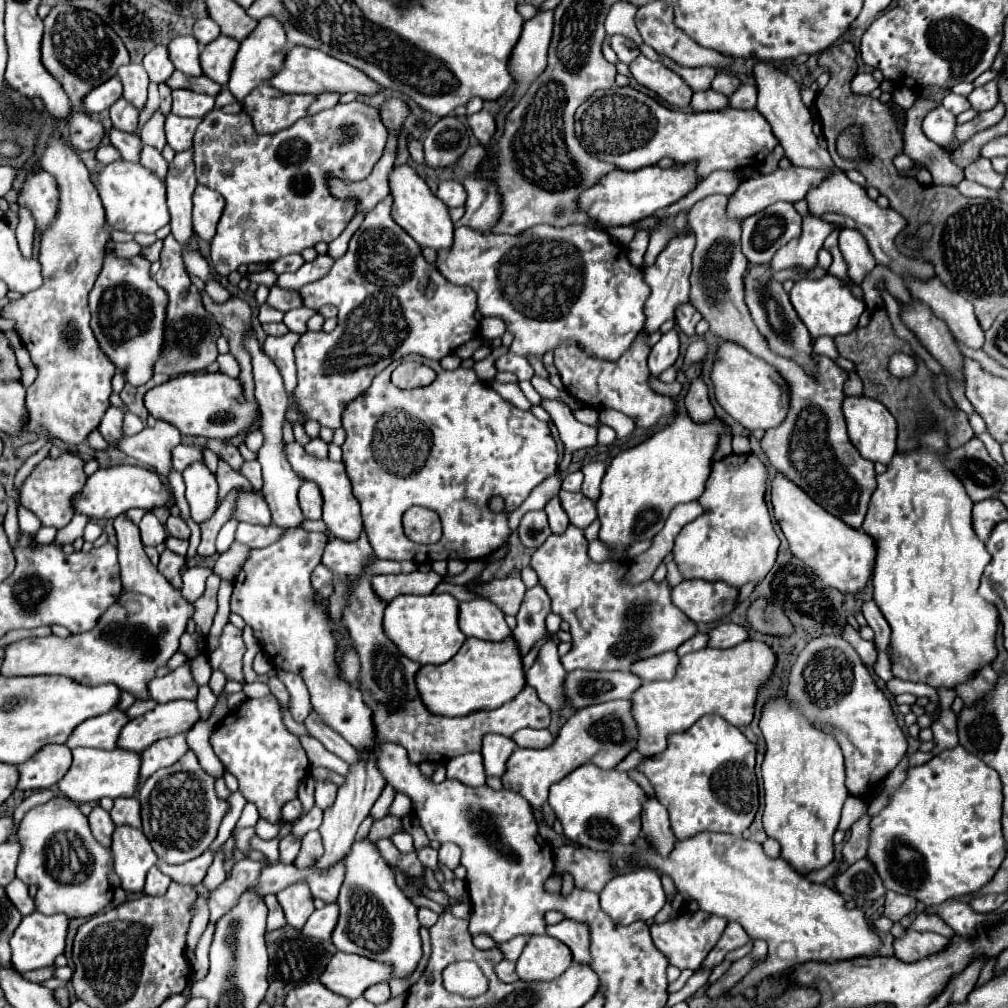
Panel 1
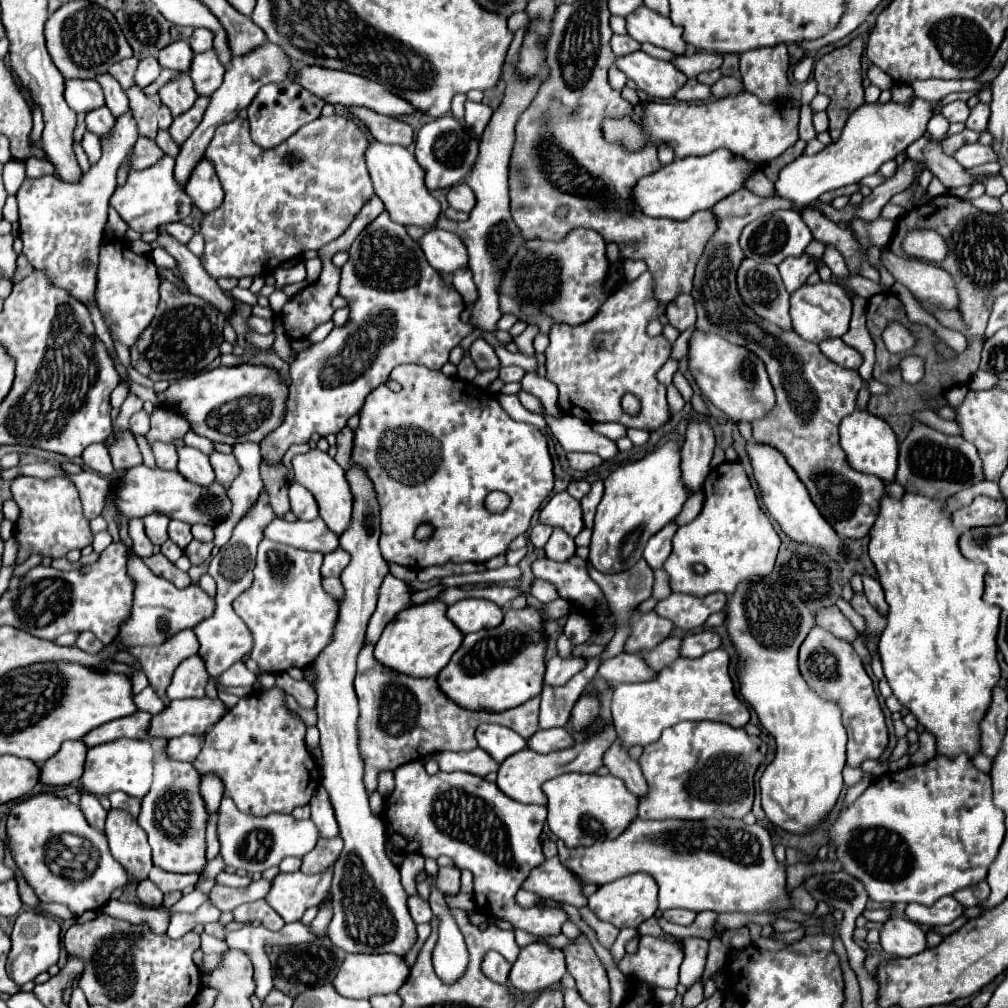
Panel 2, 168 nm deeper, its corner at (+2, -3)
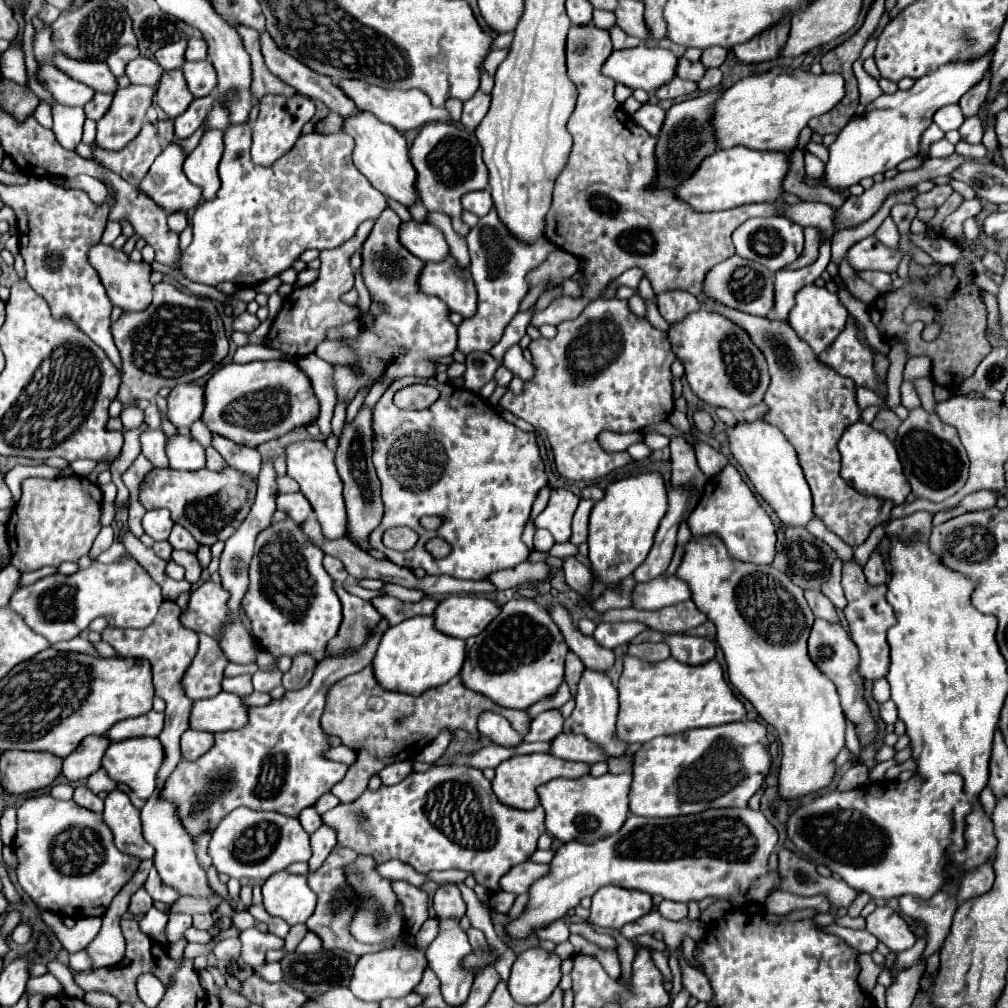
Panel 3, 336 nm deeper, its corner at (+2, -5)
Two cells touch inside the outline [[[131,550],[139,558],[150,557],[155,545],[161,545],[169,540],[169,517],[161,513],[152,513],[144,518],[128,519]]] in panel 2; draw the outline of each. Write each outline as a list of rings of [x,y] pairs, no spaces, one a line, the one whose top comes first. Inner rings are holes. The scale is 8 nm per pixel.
[[[152,513],[152,515],[146,515],[143,518],[143,524],[145,532],[151,544],[161,545],[165,541],[169,540],[168,537],[168,525],[170,523],[169,517],[161,513]]]
[[[135,517],[128,520],[128,532],[132,552],[138,555],[139,558],[150,557],[154,553],[154,546],[151,544],[151,540],[149,540],[145,532],[143,518]]]

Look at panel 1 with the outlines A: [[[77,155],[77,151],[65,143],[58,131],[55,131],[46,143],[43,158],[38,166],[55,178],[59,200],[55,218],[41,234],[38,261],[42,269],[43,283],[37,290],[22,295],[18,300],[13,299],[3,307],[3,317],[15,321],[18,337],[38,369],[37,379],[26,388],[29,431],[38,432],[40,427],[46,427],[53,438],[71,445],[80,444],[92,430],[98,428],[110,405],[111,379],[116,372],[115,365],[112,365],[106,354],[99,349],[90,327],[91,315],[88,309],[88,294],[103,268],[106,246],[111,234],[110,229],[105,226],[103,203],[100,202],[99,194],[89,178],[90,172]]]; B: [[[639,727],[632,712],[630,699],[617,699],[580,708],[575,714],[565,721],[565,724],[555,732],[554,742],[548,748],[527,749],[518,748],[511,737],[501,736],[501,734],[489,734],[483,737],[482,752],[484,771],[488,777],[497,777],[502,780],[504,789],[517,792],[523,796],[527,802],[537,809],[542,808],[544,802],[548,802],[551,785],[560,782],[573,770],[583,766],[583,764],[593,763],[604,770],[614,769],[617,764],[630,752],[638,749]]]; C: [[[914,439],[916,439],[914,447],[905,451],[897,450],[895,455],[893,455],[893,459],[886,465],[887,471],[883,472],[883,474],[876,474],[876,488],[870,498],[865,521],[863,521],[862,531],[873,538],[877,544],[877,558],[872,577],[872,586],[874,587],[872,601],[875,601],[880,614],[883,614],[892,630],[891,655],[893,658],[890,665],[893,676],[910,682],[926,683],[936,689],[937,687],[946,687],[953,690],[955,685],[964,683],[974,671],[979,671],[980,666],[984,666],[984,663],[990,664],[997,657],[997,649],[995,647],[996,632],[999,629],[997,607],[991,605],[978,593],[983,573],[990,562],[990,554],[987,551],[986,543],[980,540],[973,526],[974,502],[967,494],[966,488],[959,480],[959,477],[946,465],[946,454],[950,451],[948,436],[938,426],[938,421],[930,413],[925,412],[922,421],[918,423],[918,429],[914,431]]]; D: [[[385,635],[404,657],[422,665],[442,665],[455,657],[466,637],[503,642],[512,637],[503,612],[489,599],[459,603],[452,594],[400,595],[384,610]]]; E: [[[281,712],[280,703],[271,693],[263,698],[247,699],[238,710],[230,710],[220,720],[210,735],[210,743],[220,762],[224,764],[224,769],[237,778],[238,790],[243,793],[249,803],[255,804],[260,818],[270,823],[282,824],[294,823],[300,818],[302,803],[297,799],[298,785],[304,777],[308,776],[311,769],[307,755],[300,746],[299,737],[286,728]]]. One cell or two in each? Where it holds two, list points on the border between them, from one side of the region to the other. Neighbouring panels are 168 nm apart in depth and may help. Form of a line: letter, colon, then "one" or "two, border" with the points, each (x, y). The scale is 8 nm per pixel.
A: one
B: two, border (517, 748), (506, 761), (506, 771), (501, 778)
C: one
D: two, border (460, 603), (457, 611), (457, 625), (466, 636)
E: two, border (296, 799), (289, 799), (280, 808), (280, 821)

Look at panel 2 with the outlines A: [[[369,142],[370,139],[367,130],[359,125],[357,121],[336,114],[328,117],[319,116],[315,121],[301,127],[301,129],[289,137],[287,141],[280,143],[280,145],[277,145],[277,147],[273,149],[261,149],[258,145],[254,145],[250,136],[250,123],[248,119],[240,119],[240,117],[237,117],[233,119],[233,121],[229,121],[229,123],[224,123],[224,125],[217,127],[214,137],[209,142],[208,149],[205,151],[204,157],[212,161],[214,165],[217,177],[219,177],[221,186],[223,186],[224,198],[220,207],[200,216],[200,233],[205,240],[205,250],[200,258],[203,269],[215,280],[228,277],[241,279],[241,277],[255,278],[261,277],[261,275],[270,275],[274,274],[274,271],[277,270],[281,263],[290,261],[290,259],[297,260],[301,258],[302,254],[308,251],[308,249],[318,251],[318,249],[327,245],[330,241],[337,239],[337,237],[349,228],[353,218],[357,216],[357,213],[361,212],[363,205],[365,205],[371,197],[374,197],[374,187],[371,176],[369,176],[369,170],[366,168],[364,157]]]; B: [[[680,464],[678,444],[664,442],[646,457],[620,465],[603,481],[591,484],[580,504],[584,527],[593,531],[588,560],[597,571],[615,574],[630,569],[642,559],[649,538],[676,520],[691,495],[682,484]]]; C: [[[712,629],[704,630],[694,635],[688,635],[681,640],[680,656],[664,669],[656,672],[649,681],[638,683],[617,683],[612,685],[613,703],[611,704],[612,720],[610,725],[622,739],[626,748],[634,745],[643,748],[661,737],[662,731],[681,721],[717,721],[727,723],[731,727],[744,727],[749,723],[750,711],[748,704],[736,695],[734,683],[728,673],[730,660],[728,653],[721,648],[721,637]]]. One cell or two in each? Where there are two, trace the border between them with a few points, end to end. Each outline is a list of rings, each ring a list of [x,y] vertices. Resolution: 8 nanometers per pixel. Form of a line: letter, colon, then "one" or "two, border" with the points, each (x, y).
A: one
B: two, border (603, 481), (603, 491), (594, 512), (592, 528)
C: two, border (720, 648), (708, 650), (694, 658), (679, 656)

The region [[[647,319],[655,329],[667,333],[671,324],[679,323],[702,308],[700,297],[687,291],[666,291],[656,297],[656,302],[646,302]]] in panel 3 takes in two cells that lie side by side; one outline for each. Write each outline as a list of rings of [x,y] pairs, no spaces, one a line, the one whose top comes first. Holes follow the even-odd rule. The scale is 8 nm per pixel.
[[[676,290],[658,295],[656,307],[658,307],[661,317],[671,326],[699,311],[699,308],[703,306],[700,297],[694,297],[687,291]]]
[[[646,302],[647,307],[647,319],[649,323],[653,325],[655,329],[659,329],[667,333],[670,329],[668,323],[665,322],[661,314],[659,313],[658,307],[656,307],[656,302]]]

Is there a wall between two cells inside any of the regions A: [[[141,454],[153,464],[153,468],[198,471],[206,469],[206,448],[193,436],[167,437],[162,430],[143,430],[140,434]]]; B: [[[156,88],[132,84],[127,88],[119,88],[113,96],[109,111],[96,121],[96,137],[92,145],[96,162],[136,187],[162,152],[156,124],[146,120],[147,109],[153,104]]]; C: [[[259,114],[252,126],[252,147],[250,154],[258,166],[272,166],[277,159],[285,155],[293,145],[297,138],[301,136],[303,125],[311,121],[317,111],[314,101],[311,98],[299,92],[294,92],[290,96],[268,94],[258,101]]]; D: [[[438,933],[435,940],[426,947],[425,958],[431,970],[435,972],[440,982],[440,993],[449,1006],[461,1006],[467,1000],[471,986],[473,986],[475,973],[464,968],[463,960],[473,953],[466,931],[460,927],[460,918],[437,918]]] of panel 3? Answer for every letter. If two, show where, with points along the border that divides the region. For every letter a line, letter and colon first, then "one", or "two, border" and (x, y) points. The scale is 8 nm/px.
A: two, border (167, 437), (165, 454), (168, 467)
B: two, border (147, 121), (140, 128), (140, 131), (119, 150), (105, 150), (94, 144)
C: one
D: one

